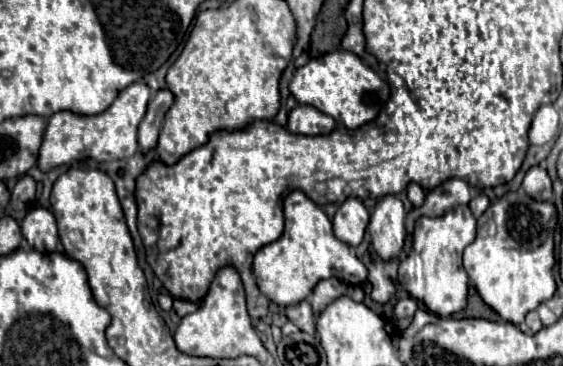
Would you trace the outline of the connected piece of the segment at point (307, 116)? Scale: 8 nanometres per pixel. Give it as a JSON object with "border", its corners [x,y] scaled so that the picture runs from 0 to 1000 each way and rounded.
{"border":[[[528,287],[513,309],[513,358],[517,363],[535,363],[535,369],[574,369],[588,363],[599,347],[599,331],[560,292],[549,287]]]}

